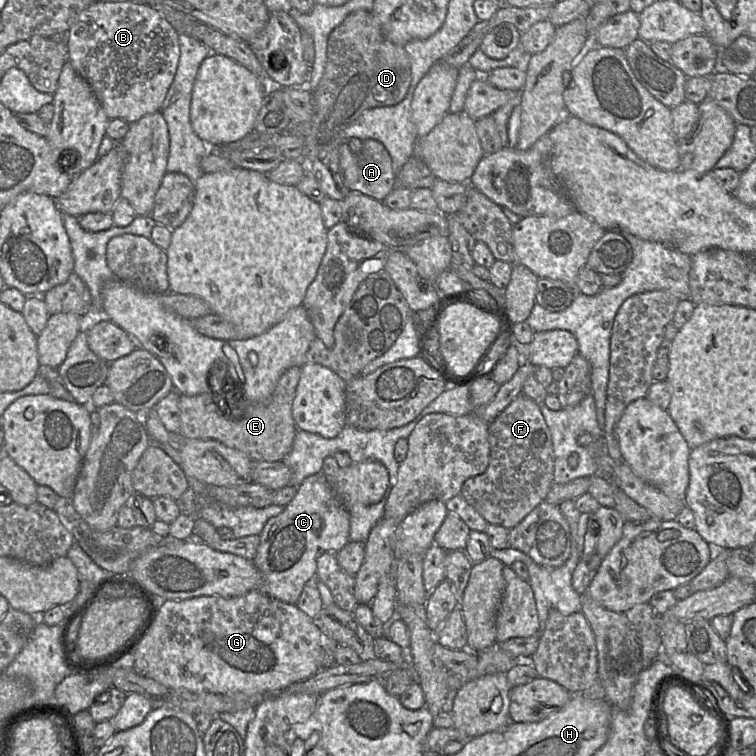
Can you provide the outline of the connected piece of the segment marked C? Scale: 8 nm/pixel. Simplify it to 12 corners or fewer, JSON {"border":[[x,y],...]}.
{"border":[[323,473],[270,518],[252,560],[265,594],[295,604],[317,558],[349,540]]}

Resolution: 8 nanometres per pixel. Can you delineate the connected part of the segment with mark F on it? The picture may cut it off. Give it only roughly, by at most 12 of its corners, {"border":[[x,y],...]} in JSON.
{"border":[[519,395],[489,424],[489,464],[460,494],[517,526],[554,483],[550,429]]}

